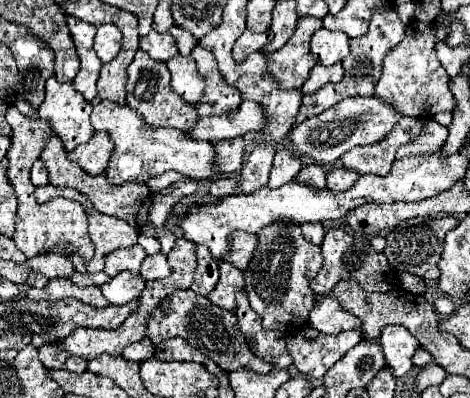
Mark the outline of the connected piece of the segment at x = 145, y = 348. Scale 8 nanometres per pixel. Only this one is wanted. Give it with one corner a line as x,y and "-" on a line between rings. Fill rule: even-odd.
148,340
134,342
134,344
126,346
124,352
122,352
122,356
130,358
130,360
134,360
134,362
144,362
144,360
148,360
152,354
154,354
154,346
152,346
152,342
148,342

